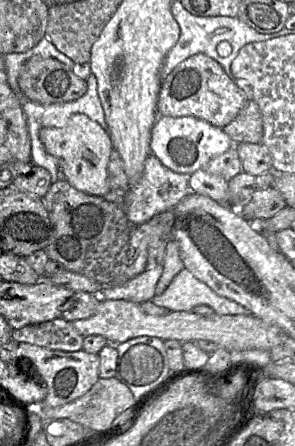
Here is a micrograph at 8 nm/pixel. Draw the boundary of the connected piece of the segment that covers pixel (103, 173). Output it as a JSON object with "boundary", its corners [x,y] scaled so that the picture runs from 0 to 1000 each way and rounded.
{"boundary":[[[261,253],[217,285],[146,285],[132,309],[153,336],[180,350],[217,401],[254,424],[302,437],[349,442],[373,424],[366,368],[386,336],[373,303],[295,258]]]}

